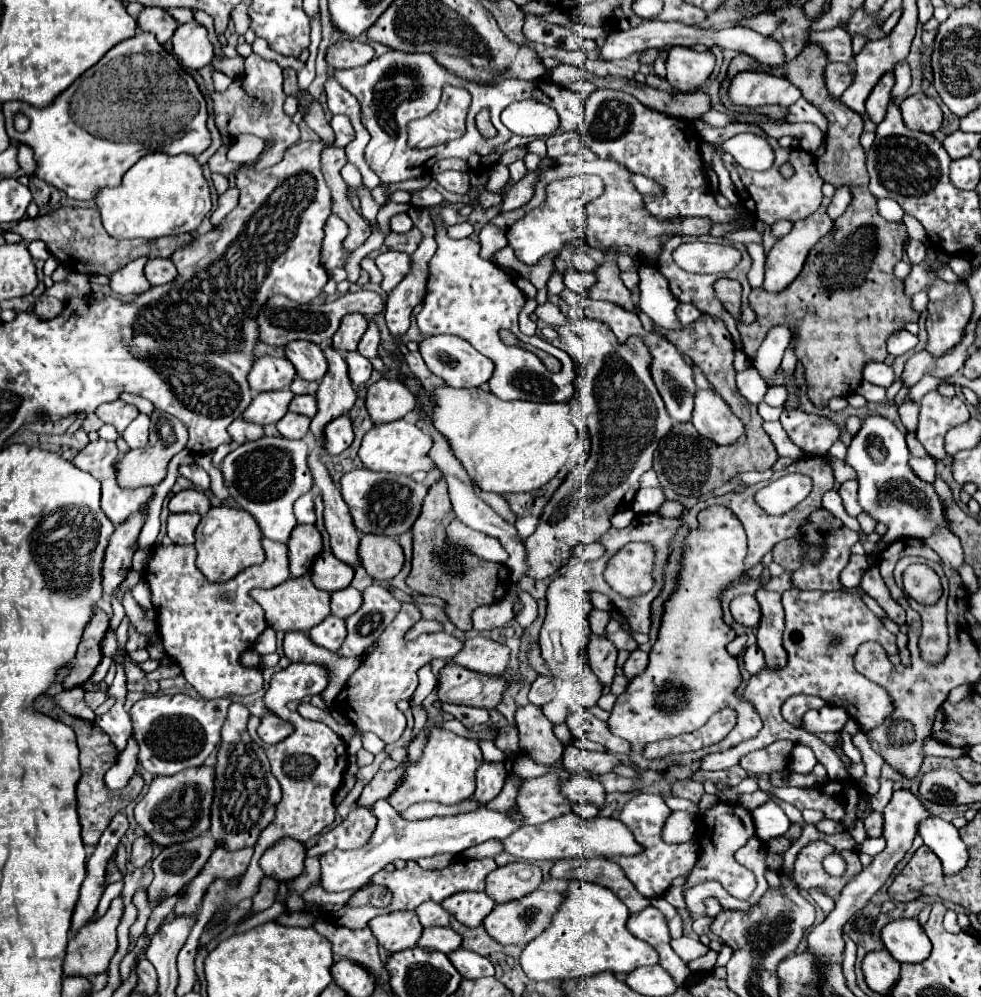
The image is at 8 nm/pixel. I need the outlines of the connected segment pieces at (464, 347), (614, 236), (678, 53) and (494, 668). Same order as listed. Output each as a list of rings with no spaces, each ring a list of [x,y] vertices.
[[[431,335],[419,343],[419,353],[427,363],[429,371],[441,377],[449,387],[479,387],[491,379],[493,361],[481,355],[477,349],[469,345],[469,341],[459,339],[455,335]]]
[[[595,159],[595,161],[583,161],[583,163],[571,163],[571,165],[551,165],[545,167],[539,175],[539,181],[535,185],[535,193],[531,197],[529,203],[525,203],[519,209],[513,211],[501,211],[497,217],[491,219],[491,225],[501,227],[503,231],[507,231],[513,223],[517,223],[525,213],[533,211],[537,205],[541,205],[541,201],[545,201],[545,185],[549,185],[549,181],[559,181],[565,177],[573,177],[579,173],[593,173],[599,175],[605,183],[605,191],[587,205],[585,209],[585,217],[587,217],[587,225],[585,225],[585,237],[587,243],[593,249],[605,251],[605,249],[617,249],[617,253],[621,255],[633,255],[635,259],[643,261],[643,259],[657,259],[661,255],[663,249],[663,241],[671,235],[709,235],[713,221],[709,221],[707,217],[691,217],[691,219],[683,219],[683,221],[667,221],[659,223],[657,219],[653,219],[649,215],[649,211],[643,205],[643,197],[641,193],[631,185],[629,181],[629,171],[621,165],[617,165],[615,161],[605,161],[605,159]]]
[[[671,47],[665,59],[667,67],[667,81],[687,93],[695,91],[713,71],[715,57],[710,49],[697,52],[689,47]]]
[[[477,635],[465,641],[465,647],[453,661],[461,667],[471,671],[489,673],[489,675],[503,675],[509,665],[509,647],[505,643],[493,641],[489,637]]]

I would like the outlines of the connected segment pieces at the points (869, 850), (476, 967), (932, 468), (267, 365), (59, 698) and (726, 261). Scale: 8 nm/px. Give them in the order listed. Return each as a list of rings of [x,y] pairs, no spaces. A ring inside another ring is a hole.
[[[868,837],[860,846],[860,852],[875,856],[879,854],[886,846],[883,837],[870,838]]]
[[[457,949],[453,953],[447,955],[449,961],[453,963],[453,967],[463,975],[463,973],[469,973],[469,975],[463,975],[463,977],[471,977],[471,979],[481,979],[481,977],[487,977],[487,975],[493,975],[495,969],[493,965],[477,955],[475,951],[467,951],[467,949]]]
[[[926,457],[911,459],[909,465],[911,465],[911,469],[913,469],[921,479],[925,479],[928,483],[935,481],[936,463],[933,458]]]
[[[259,357],[249,373],[249,385],[255,393],[285,389],[295,377],[295,367],[285,357]]]
[[[81,686],[67,689],[53,697],[55,702],[66,713],[75,717],[94,721],[95,713],[86,705],[84,701],[85,691]]]
[[[685,243],[673,251],[673,260],[689,273],[717,273],[723,275],[731,271],[739,261],[741,253],[729,245],[713,243]]]

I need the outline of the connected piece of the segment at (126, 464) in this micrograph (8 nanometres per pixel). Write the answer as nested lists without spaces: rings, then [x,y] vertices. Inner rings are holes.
[[[153,411],[151,413],[151,429],[149,429],[149,441],[141,449],[129,449],[123,457],[117,459],[117,483],[123,489],[137,489],[137,487],[157,487],[165,475],[167,465],[173,455],[177,455],[187,445],[187,429],[177,417],[165,413],[165,411]]]

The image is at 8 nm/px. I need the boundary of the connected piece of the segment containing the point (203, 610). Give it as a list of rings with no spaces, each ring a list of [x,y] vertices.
[[[263,539],[263,549],[267,559],[261,565],[247,567],[233,579],[225,583],[215,583],[209,581],[195,565],[197,551],[195,545],[159,545],[153,549],[149,563],[145,567],[143,579],[147,581],[151,589],[151,601],[157,611],[157,625],[159,625],[159,635],[165,647],[165,653],[181,667],[183,677],[189,681],[189,685],[203,697],[203,699],[219,699],[227,695],[253,695],[259,693],[265,685],[263,673],[257,667],[243,667],[239,657],[245,649],[249,649],[255,639],[267,629],[265,619],[263,619],[263,609],[249,597],[249,591],[259,587],[259,589],[269,589],[275,585],[281,585],[283,581],[289,579],[289,559],[287,559],[287,545],[275,543],[271,539]]]

